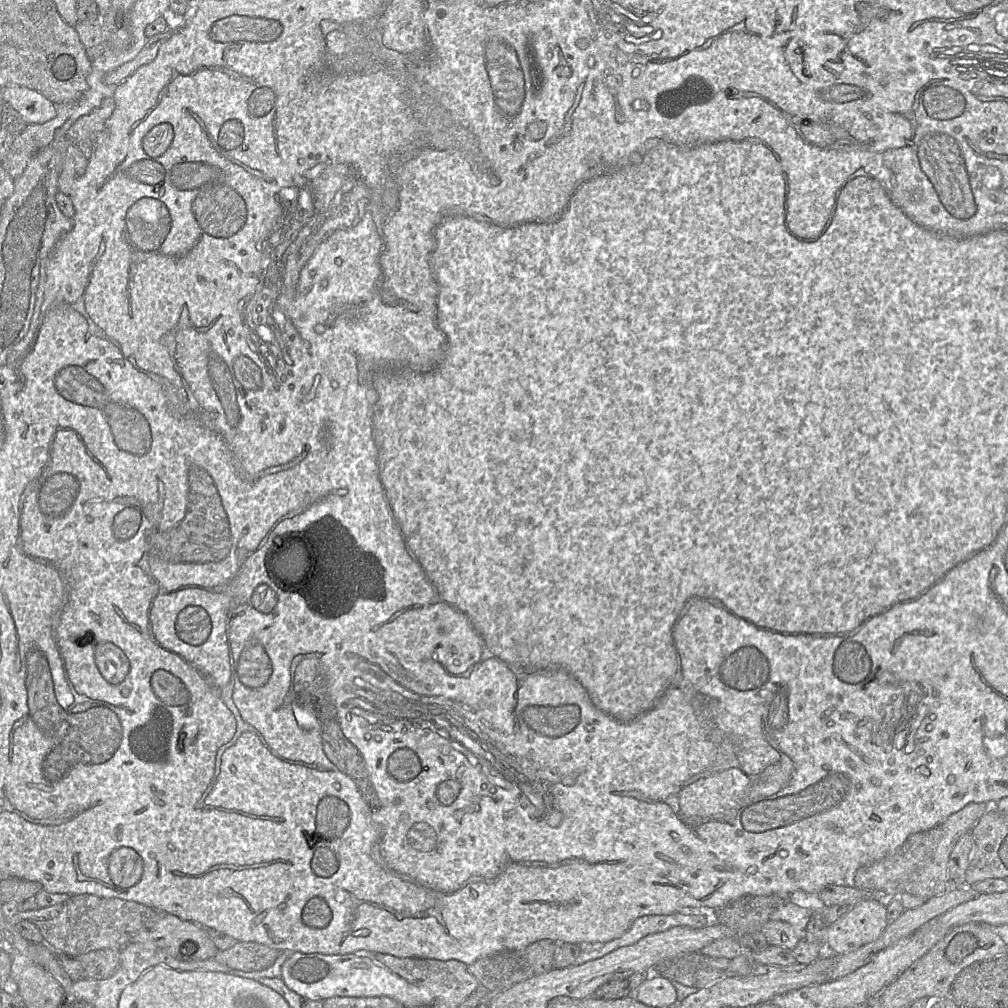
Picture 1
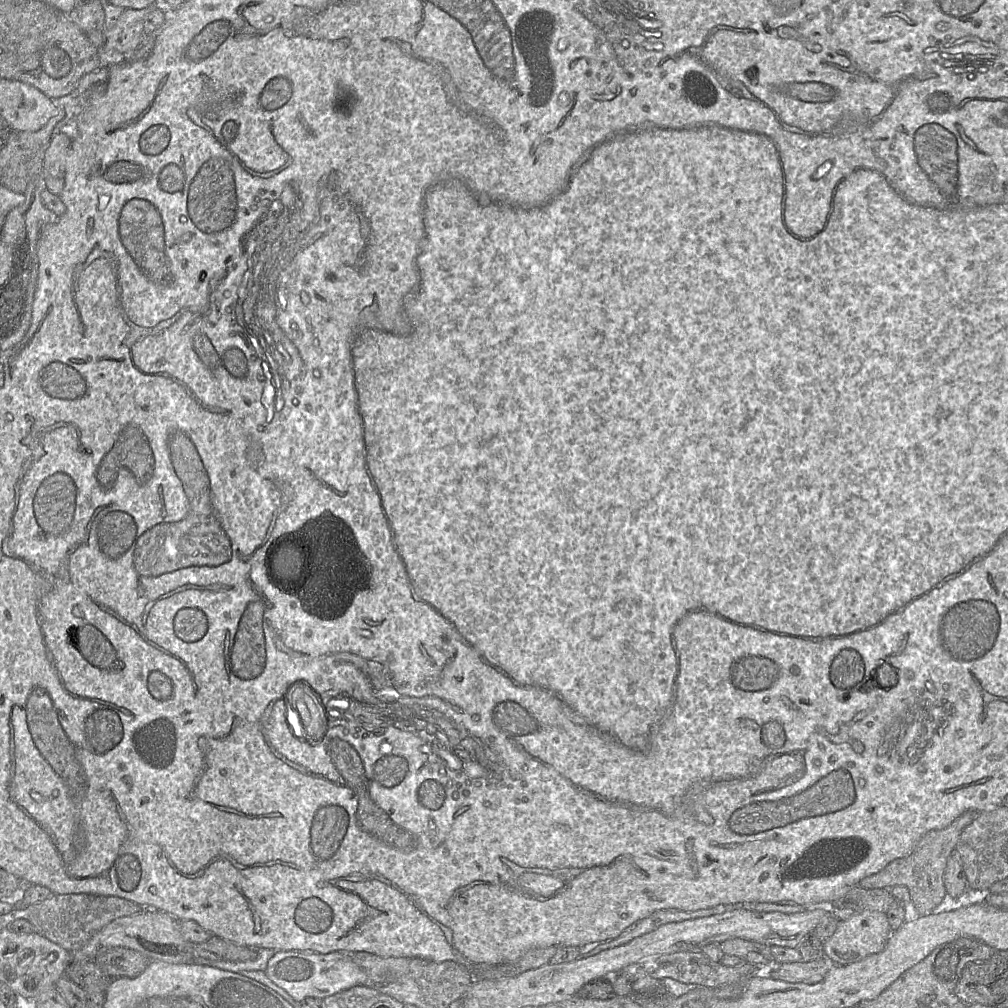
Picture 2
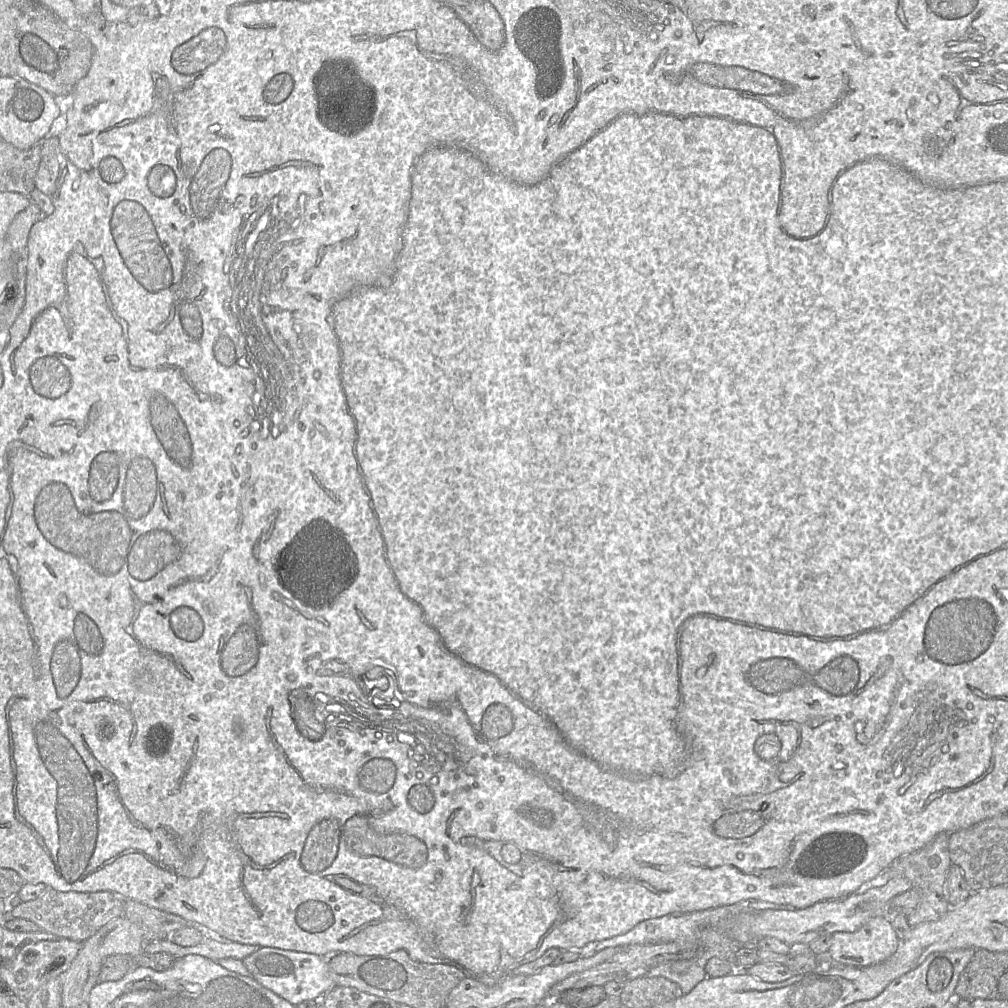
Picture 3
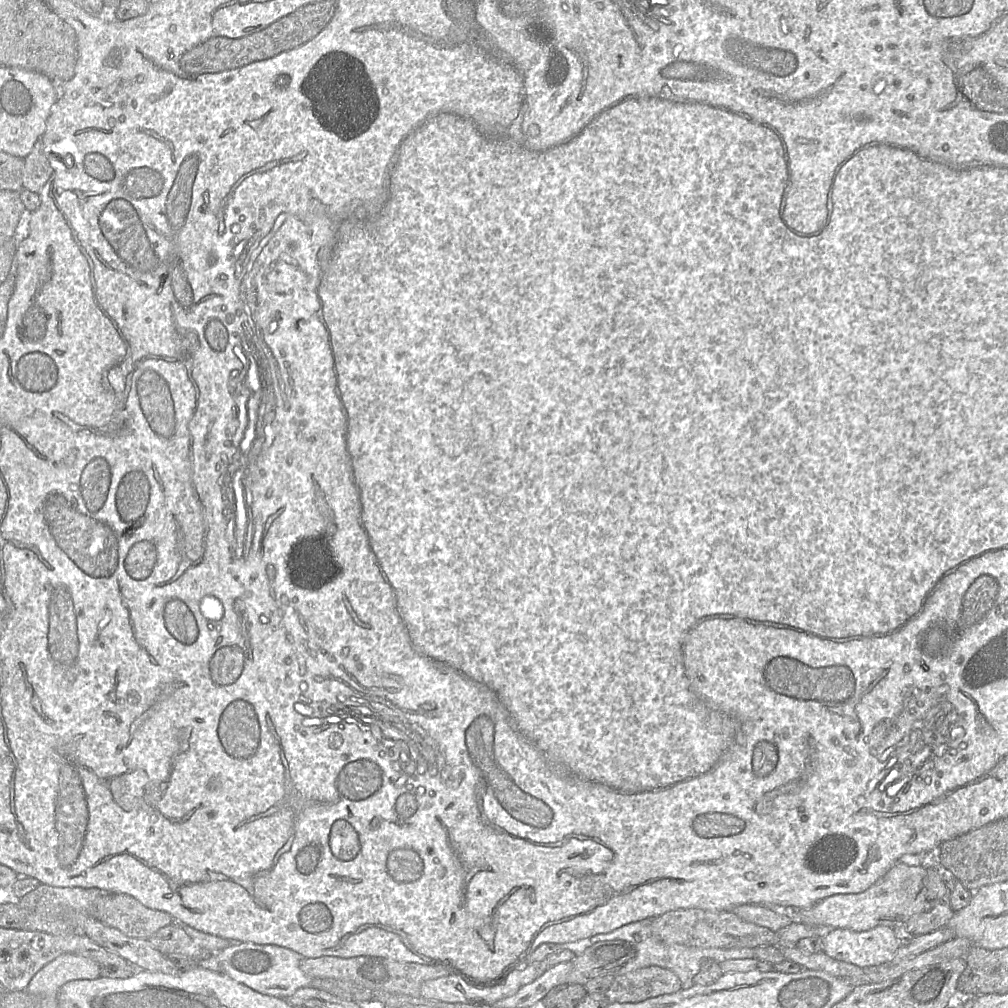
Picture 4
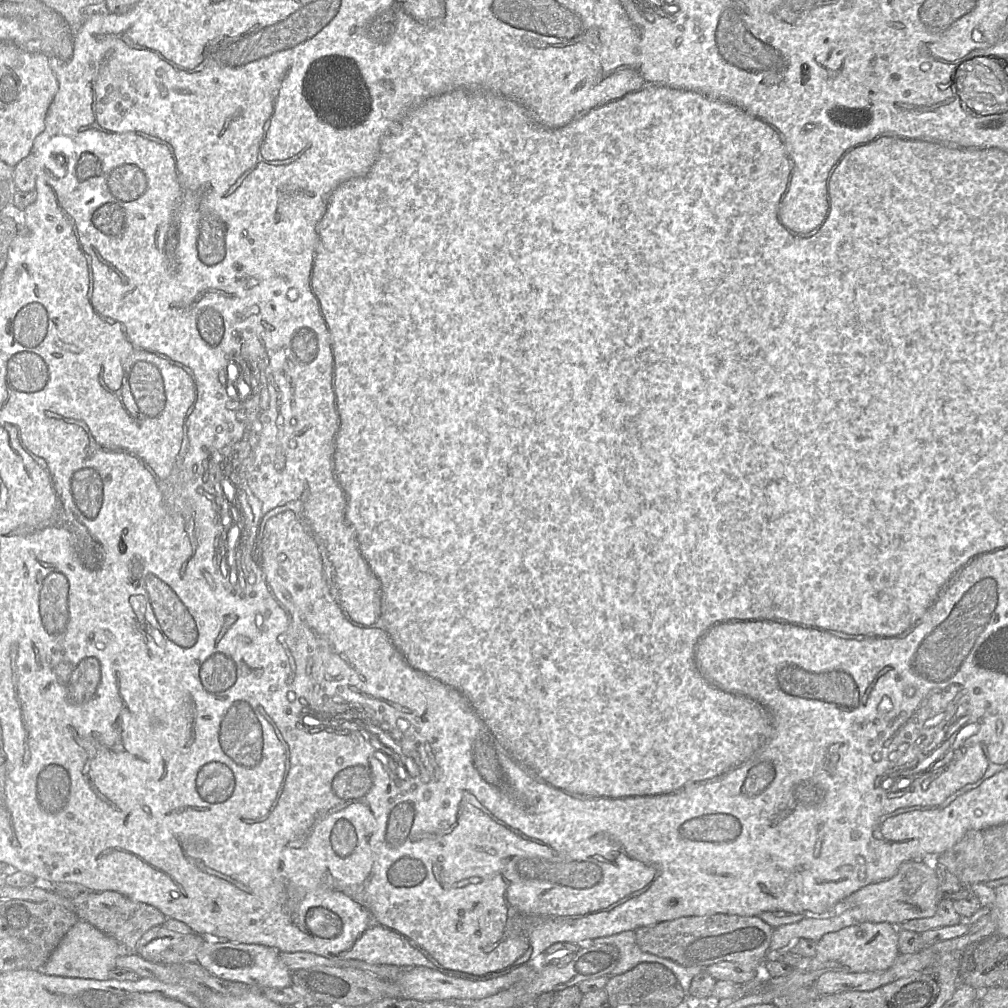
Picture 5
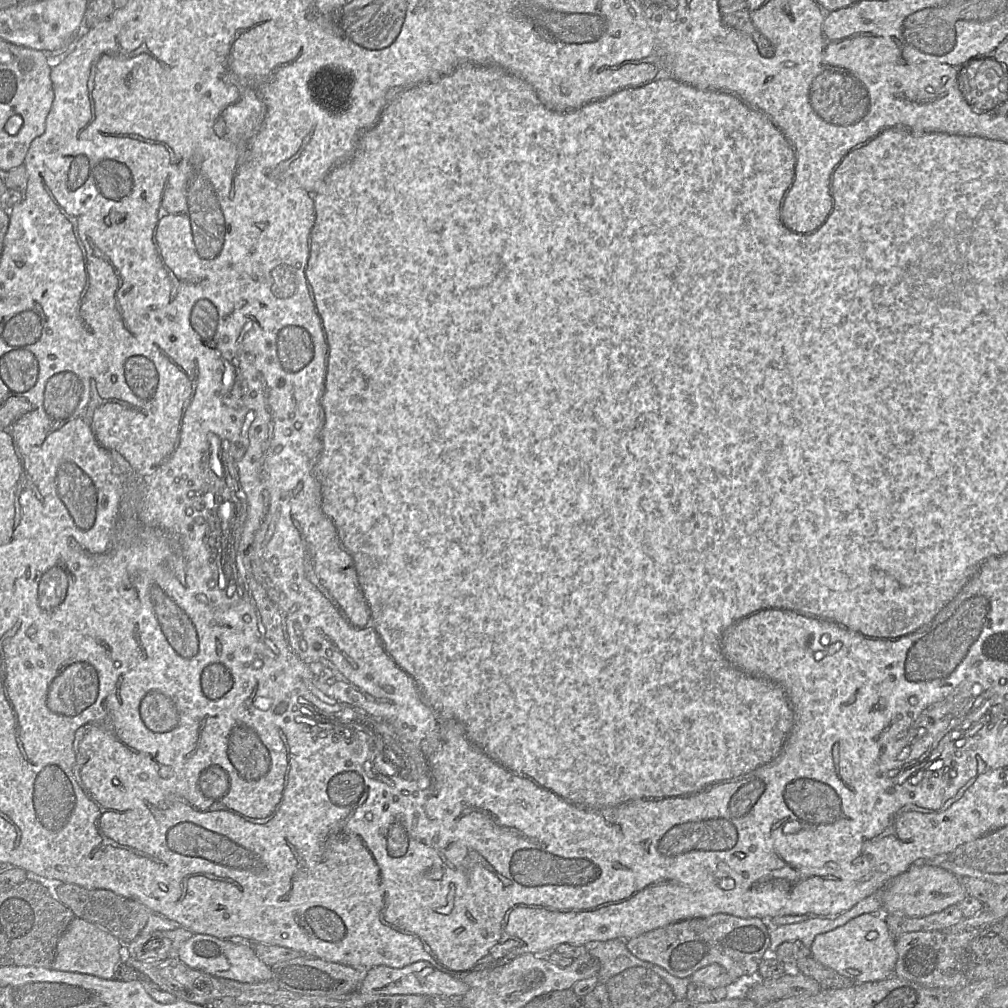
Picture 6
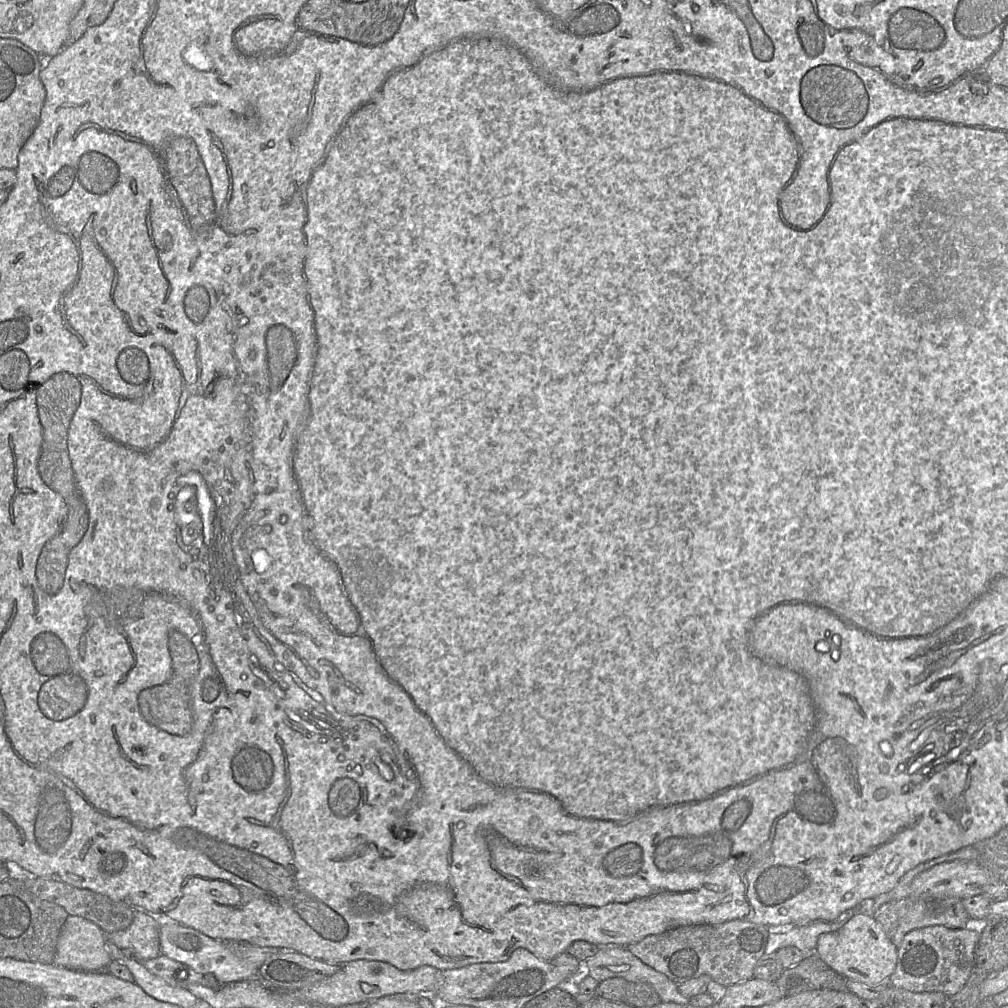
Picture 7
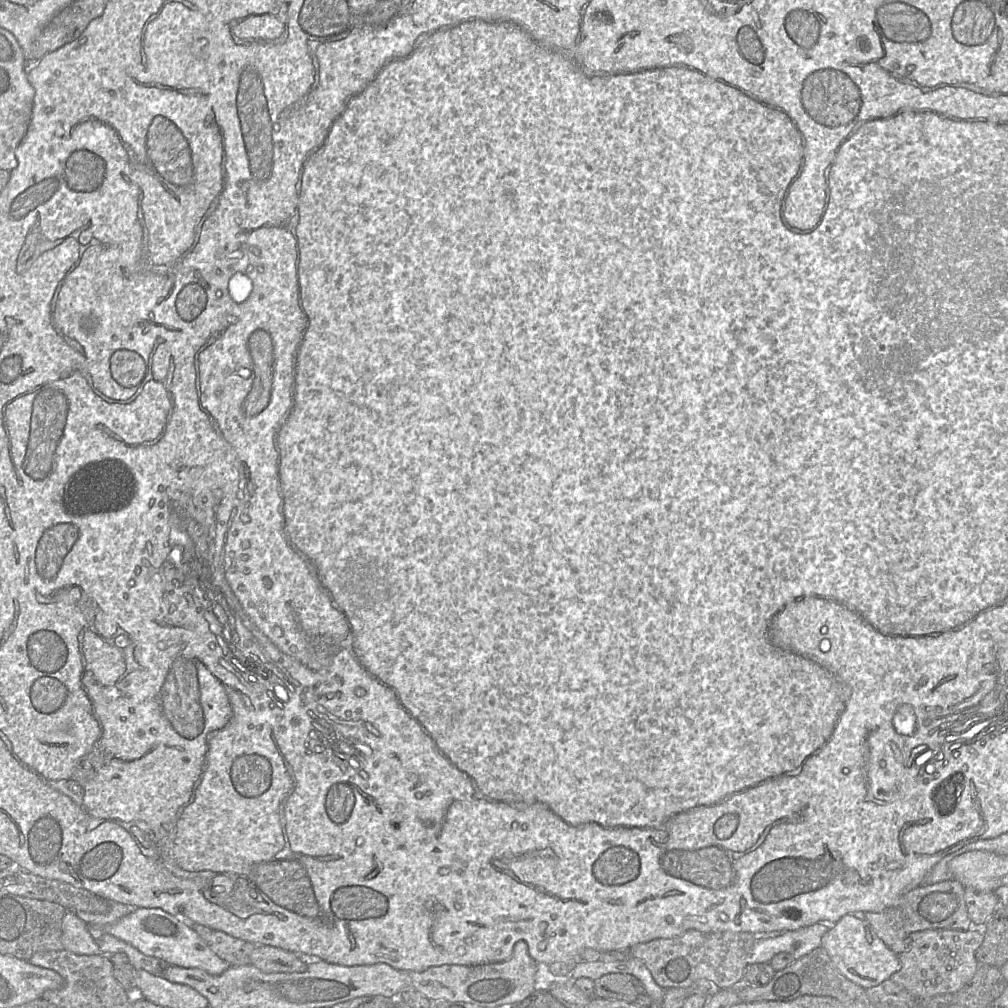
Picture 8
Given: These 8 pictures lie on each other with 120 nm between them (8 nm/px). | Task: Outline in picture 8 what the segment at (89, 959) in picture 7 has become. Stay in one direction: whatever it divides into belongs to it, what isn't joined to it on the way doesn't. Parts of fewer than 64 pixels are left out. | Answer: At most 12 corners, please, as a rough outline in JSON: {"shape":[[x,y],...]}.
{"shape":[[73,911],[62,920],[64,949],[101,954],[88,925]]}

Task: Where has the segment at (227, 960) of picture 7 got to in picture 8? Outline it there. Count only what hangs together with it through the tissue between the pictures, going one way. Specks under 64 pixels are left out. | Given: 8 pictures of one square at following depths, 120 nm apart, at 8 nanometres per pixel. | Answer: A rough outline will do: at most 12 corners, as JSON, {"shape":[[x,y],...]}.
{"shape":[[137,908],[103,927],[166,965],[220,975],[230,967],[191,925]]}

